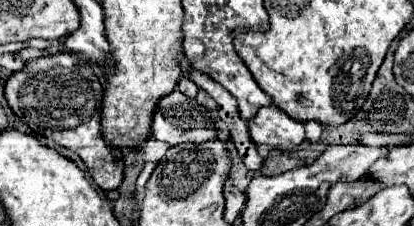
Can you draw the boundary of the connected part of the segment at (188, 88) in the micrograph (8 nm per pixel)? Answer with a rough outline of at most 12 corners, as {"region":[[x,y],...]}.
{"region":[[181,75],[177,89],[187,97],[195,97],[199,87]]}

